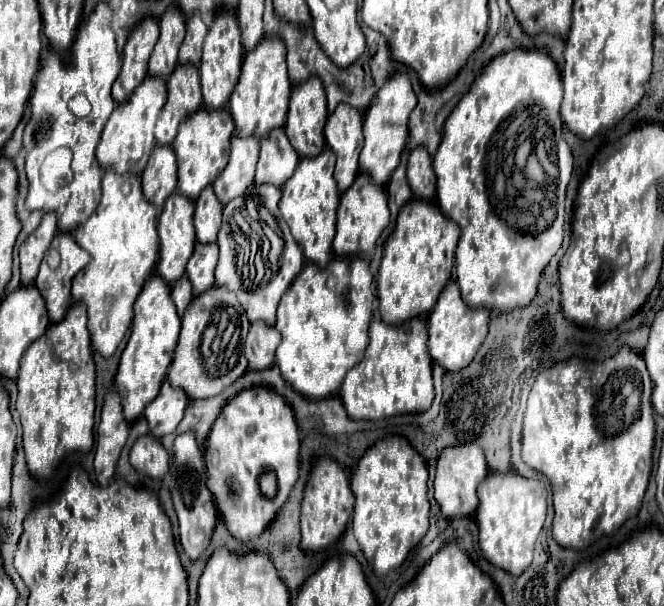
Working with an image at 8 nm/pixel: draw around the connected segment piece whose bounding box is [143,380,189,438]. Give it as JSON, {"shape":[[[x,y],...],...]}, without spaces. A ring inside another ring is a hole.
{"shape":[[[163,380],[157,398],[143,412],[149,422],[151,434],[161,438],[175,432],[175,428],[183,418],[183,410],[187,402],[189,398],[181,388],[173,388],[169,380]]]}

